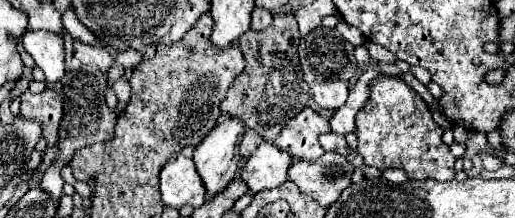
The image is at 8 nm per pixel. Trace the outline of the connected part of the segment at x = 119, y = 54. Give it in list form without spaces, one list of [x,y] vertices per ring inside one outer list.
[[[107,46],[106,49],[113,55],[113,57],[115,57],[115,61],[117,61],[117,63],[121,63],[123,67],[135,67],[135,65],[137,65],[137,63],[141,63],[141,59],[143,59],[143,53],[133,51],[133,49],[115,51],[115,53],[109,46]]]

